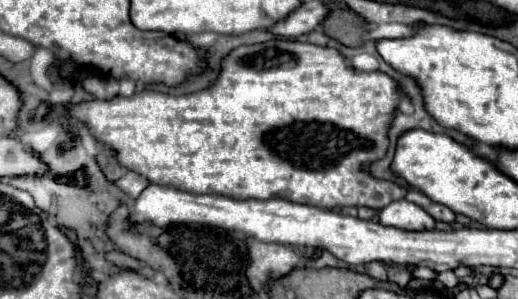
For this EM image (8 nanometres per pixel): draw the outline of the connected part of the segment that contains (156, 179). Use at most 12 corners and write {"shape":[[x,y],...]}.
{"shape":[[333,47],[73,107],[123,167],[223,197],[383,209],[405,99]]}

